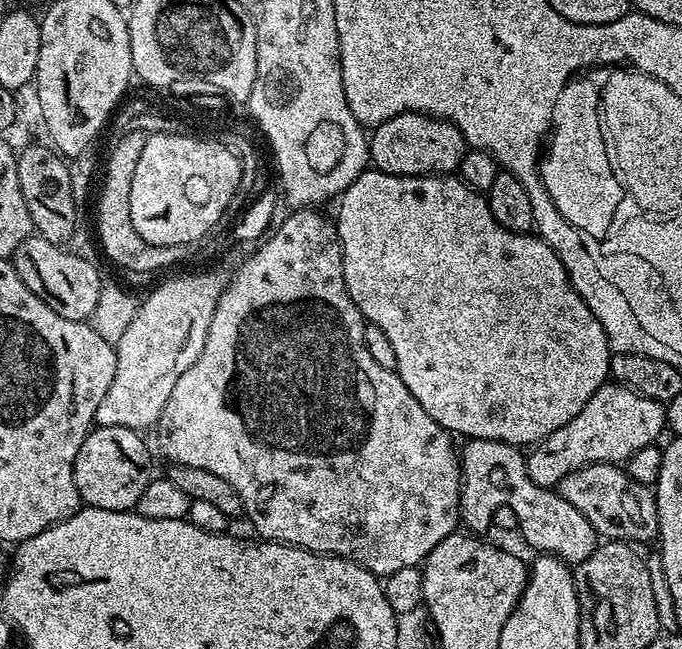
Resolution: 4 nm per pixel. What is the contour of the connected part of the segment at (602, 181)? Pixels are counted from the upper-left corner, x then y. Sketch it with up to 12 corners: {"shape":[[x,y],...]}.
{"shape":[[599,87],[554,104],[540,177],[558,212],[604,239],[623,188],[602,139]]}

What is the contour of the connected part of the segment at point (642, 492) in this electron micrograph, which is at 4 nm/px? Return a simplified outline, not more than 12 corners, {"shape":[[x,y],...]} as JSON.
{"shape":[[588,464],[558,491],[605,541],[657,539],[656,494]]}

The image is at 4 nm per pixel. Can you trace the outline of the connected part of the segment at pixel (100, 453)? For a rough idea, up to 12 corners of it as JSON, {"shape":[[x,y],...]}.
{"shape":[[96,426],[72,463],[87,507],[135,509],[154,479],[137,429]]}

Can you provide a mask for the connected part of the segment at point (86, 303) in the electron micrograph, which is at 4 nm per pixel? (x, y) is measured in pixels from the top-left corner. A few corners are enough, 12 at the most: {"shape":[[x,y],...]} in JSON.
{"shape":[[33,234],[10,259],[54,314],[87,321],[100,272]]}

